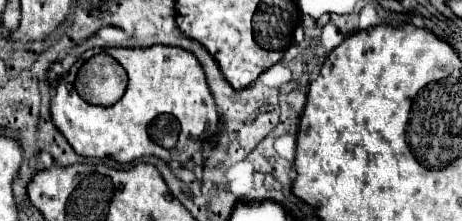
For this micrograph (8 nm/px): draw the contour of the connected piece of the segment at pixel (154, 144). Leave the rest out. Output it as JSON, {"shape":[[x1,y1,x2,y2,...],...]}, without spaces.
{"shape":[[152,45,146,49,140,47,116,47,106,49,126,71,128,71,128,87,122,99,110,107,90,105,86,103,74,87,62,87,58,83,56,95,50,101,50,117,56,125,56,129,66,137,70,147,84,157,112,157,118,163,130,163,144,155,154,155,164,161,178,161,186,157,188,141,194,137,202,137,206,131,214,129,218,125,218,109,216,103,208,91,206,77,202,71,202,65,196,61,196,57,190,51,184,51,180,47,168,47,168,45]]}

